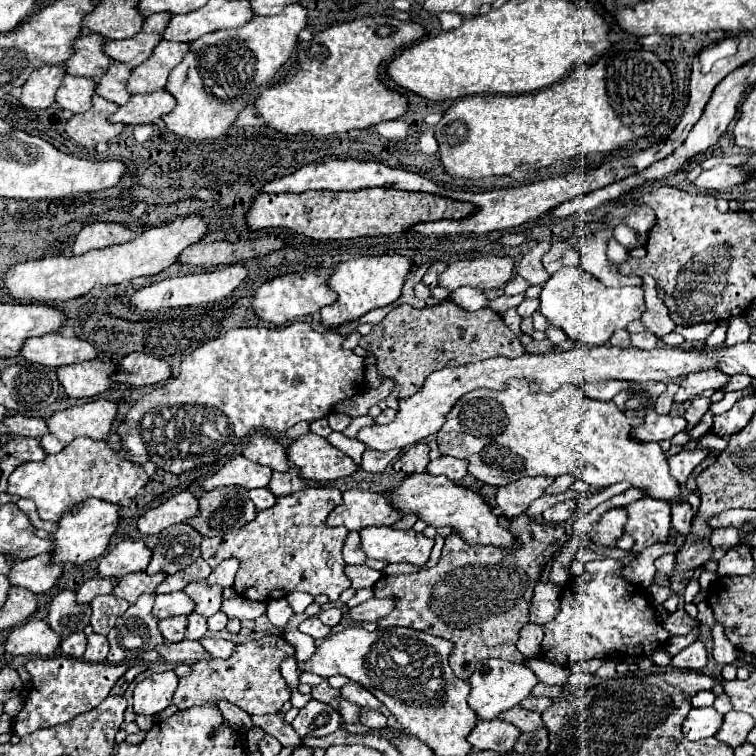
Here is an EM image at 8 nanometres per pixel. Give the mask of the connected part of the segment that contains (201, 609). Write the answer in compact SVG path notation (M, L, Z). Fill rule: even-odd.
M193 581L185 587L185 593L197 603L195 613L203 617L211 617L221 609L221 587L209 585L207 581Z

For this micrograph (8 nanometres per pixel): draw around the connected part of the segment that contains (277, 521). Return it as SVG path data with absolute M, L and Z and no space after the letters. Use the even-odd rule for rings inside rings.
M305 489L279 497L275 507L259 511L257 517L239 531L223 537L203 537L201 557L211 567L217 567L229 557L239 559L241 567L233 589L251 601L271 601L293 591L305 591L313 597L327 595L331 601L337 601L339 595L351 587L349 577L343 573L345 561L341 555L347 529L327 527L325 519L341 501L339 489Z

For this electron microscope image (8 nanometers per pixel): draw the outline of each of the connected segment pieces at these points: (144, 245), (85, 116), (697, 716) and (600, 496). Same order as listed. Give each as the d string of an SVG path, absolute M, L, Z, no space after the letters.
M197 215L185 217L185 219L177 217L171 223L165 223L159 227L147 227L137 239L123 245L95 249L81 257L53 255L45 259L17 263L3 275L3 281L11 289L11 293L15 291L13 295L19 295L21 291L21 303L63 303L89 293L93 287L109 287L121 281L131 281L135 277L157 275L167 267L171 267L173 263L177 263L183 249L203 239L207 231L209 231L209 225Z
M93 95L93 105L89 111L73 115L65 123L65 133L81 147L95 147L97 143L107 143L123 131L121 123L109 123L107 117L117 111L117 105L111 101Z
M699 707L691 709L683 721L683 735L689 741L699 741L705 737L713 737L723 723L723 715L717 713L715 707Z
M617 483L617 485L611 485L611 487L603 489L603 491L599 491L599 493L589 495L587 499L581 499L581 501L577 503L577 511L579 511L579 513L589 513L589 511L593 511L599 503L603 503L603 501L611 499L613 495L623 493L623 491L627 491L627 489L629 489L629 483Z

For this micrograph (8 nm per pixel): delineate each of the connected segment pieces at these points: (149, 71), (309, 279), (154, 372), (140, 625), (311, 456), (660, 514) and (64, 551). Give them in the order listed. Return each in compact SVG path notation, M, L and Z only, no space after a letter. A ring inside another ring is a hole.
M171 41L157 43L153 55L149 55L145 63L131 69L131 75L127 79L127 91L135 95L163 89L171 69L183 59L187 49L189 49L187 43L171 43Z
M289 273L289 275L275 277L271 281L265 281L257 289L251 305L253 305L253 311L255 311L255 315L259 319L269 321L269 323L275 323L275 325L285 325L285 323L297 321L299 317L317 313L321 307L331 305L335 301L337 301L337 295L327 287L327 283L319 275L311 275L311 273L305 273L305 275Z
M129 353L117 365L113 381L129 385L129 387L143 387L143 385L165 381L169 377L171 377L171 369L165 361L145 353Z
M141 595L135 605L131 605L117 625L109 631L109 663L129 663L141 657L141 653L163 643L163 635L157 629L157 619L151 613L155 595Z
M315 433L295 439L287 449L287 459L299 467L299 475L305 481L333 481L357 471L351 457Z
M643 497L627 505L627 511L629 511L629 523L625 527L625 533L635 539L633 547L635 555L653 543L669 541L669 529L671 529L669 503Z
M87 499L85 503L81 503L81 507L73 507L73 511L65 513L59 521L57 521L57 529L51 533L53 539L53 551L51 551L51 559L53 563L75 563L81 565L85 561L91 561L99 555L105 553L111 535L117 529L119 523L119 515L117 515L119 507L99 501L99 499Z

